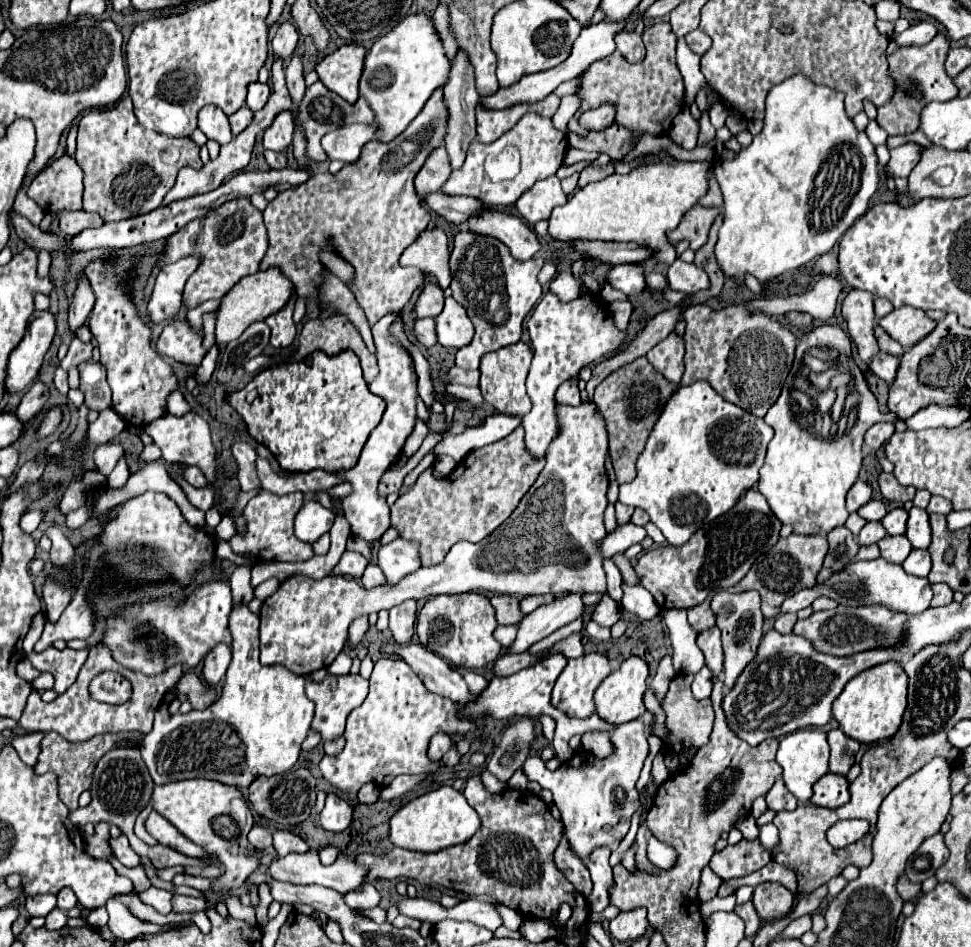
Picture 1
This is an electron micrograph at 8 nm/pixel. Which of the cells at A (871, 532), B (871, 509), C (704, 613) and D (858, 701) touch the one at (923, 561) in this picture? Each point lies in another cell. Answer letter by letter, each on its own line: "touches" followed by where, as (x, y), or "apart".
A: apart
B: apart
C: apart
D: apart

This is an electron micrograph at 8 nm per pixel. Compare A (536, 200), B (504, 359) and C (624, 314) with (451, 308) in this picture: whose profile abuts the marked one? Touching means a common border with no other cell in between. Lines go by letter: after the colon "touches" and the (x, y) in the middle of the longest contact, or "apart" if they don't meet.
A: apart
B: apart
C: apart

